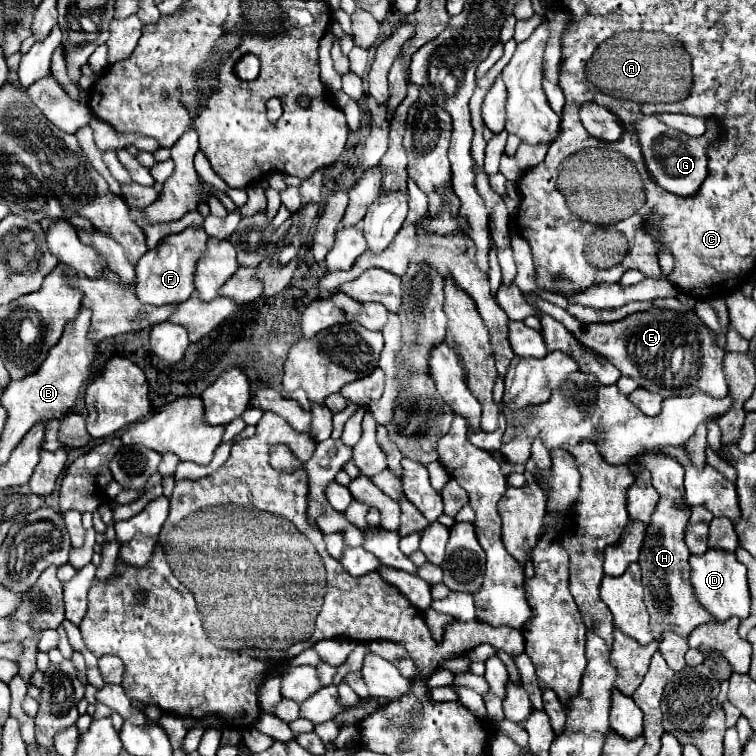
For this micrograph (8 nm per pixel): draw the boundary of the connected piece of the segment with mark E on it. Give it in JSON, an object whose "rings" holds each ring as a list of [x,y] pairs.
{"rings":[[[532,294],[532,298],[536,298],[536,306],[540,306],[544,314],[562,322],[586,348],[610,358],[622,376],[632,376],[640,388],[662,394],[664,398],[692,394],[696,390],[718,398],[728,394],[728,384],[722,372],[724,350],[716,346],[716,334],[694,312],[650,308],[610,324],[584,324],[564,308],[544,302],[538,294]]]}

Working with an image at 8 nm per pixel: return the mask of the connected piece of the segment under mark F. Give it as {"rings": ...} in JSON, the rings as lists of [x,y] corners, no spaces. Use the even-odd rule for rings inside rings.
{"rings":[[[186,228],[180,234],[164,238],[156,248],[148,250],[136,264],[136,296],[144,304],[164,306],[180,304],[192,296],[194,288],[194,270],[206,248],[206,232],[202,228]]]}

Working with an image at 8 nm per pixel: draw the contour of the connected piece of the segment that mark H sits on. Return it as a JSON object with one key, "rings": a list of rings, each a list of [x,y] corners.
{"rings":[[[648,452],[640,456],[642,464],[652,472],[652,484],[660,494],[658,506],[652,514],[652,522],[646,526],[644,546],[640,550],[640,568],[642,568],[642,584],[644,584],[644,602],[650,612],[650,628],[656,642],[660,642],[660,634],[674,632],[684,638],[696,626],[714,622],[712,614],[708,614],[690,586],[690,566],[688,566],[688,548],[684,542],[684,530],[690,516],[690,508],[684,500],[684,466],[668,454]]]}

